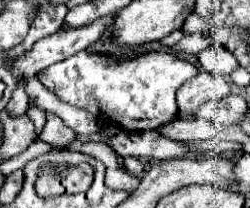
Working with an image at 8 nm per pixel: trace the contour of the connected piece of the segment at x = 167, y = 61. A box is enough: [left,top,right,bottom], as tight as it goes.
[43,52,197,130]

